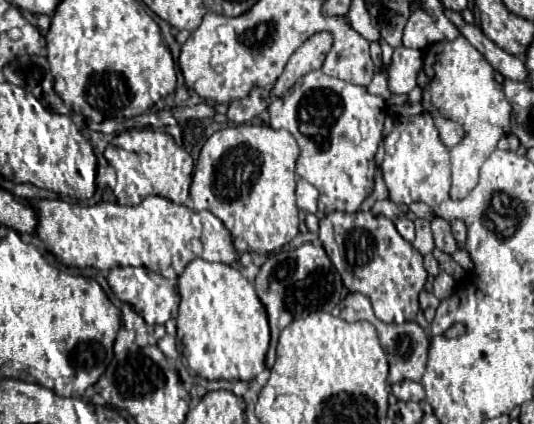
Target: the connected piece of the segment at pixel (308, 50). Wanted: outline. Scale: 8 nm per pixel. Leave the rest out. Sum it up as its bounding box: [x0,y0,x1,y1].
[270,31,332,99]

